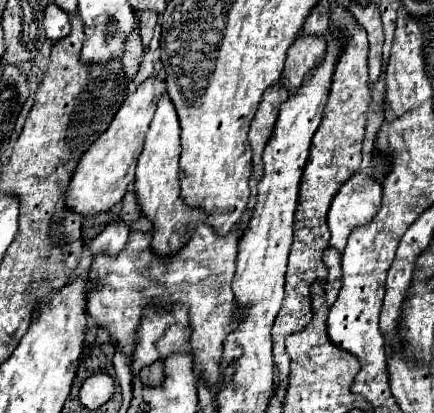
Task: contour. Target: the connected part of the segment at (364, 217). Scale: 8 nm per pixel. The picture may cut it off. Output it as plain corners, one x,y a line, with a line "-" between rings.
357,173
353,179
343,183
331,201
327,217
331,247
343,251
349,233
359,225
367,225
379,207
381,183
377,183
375,177
369,177
369,173

